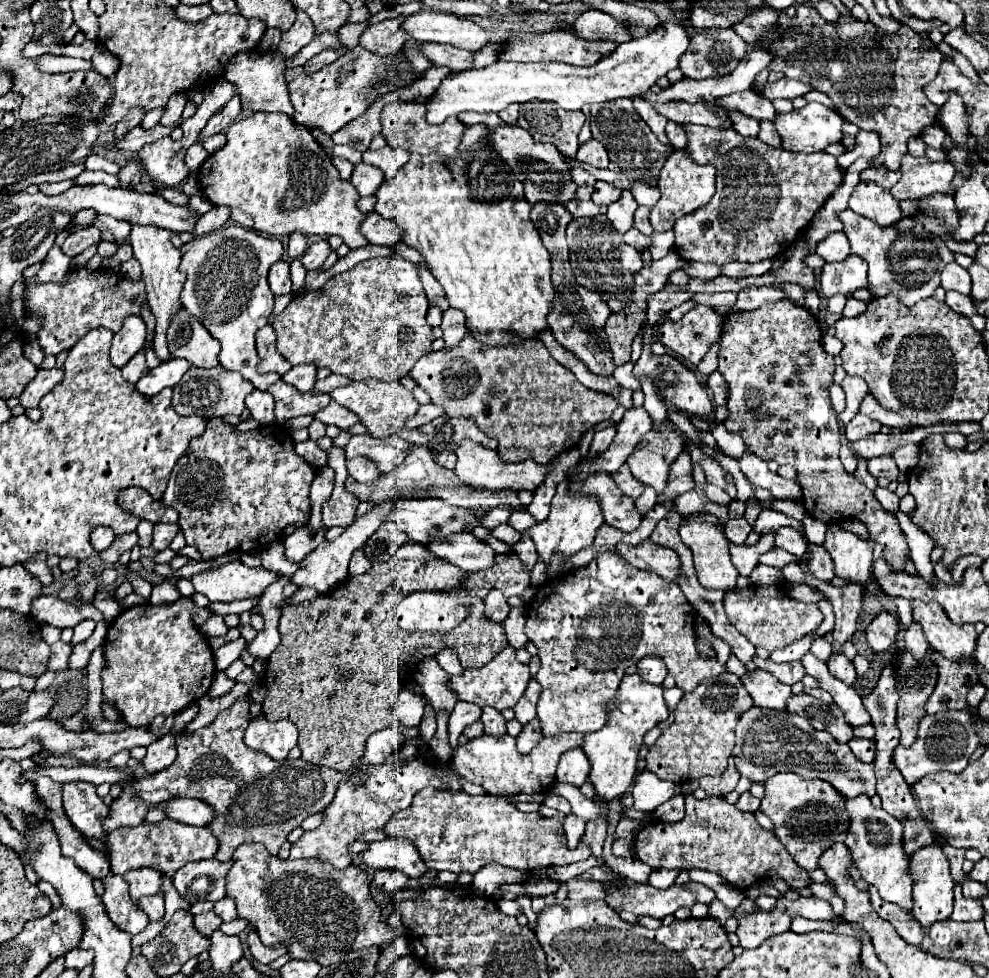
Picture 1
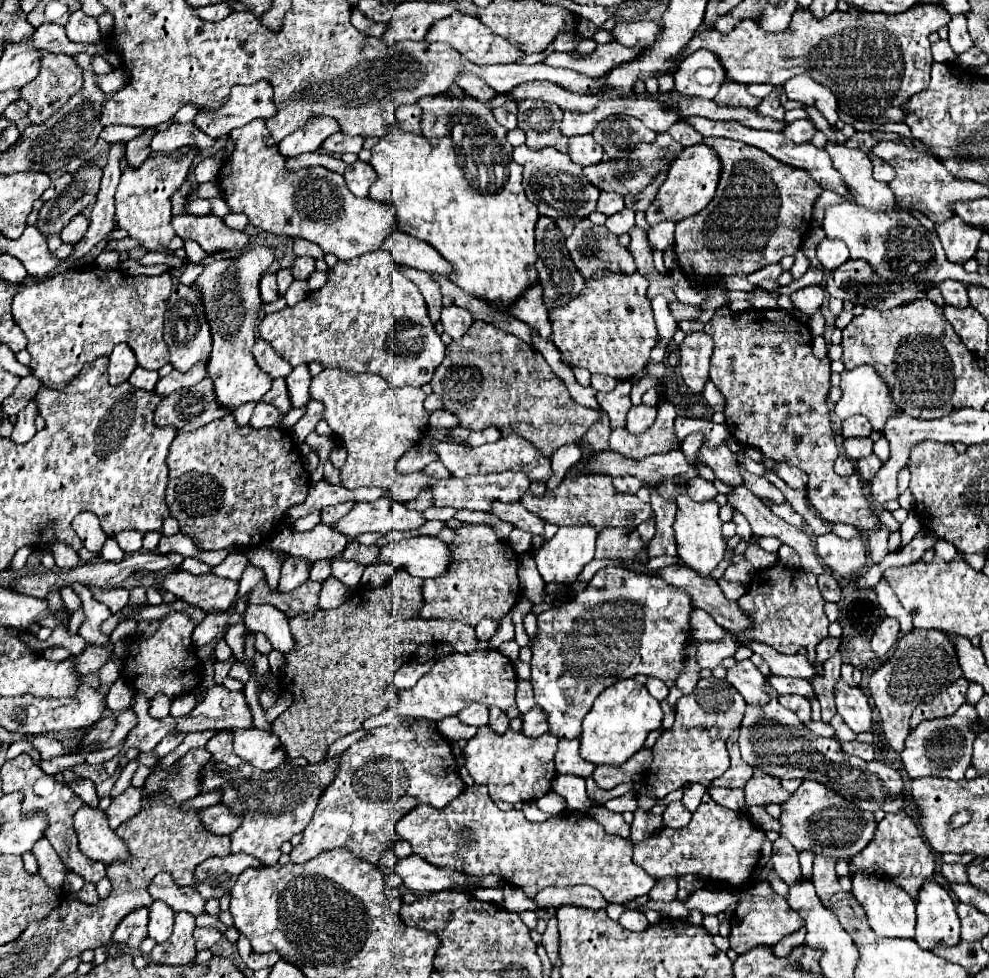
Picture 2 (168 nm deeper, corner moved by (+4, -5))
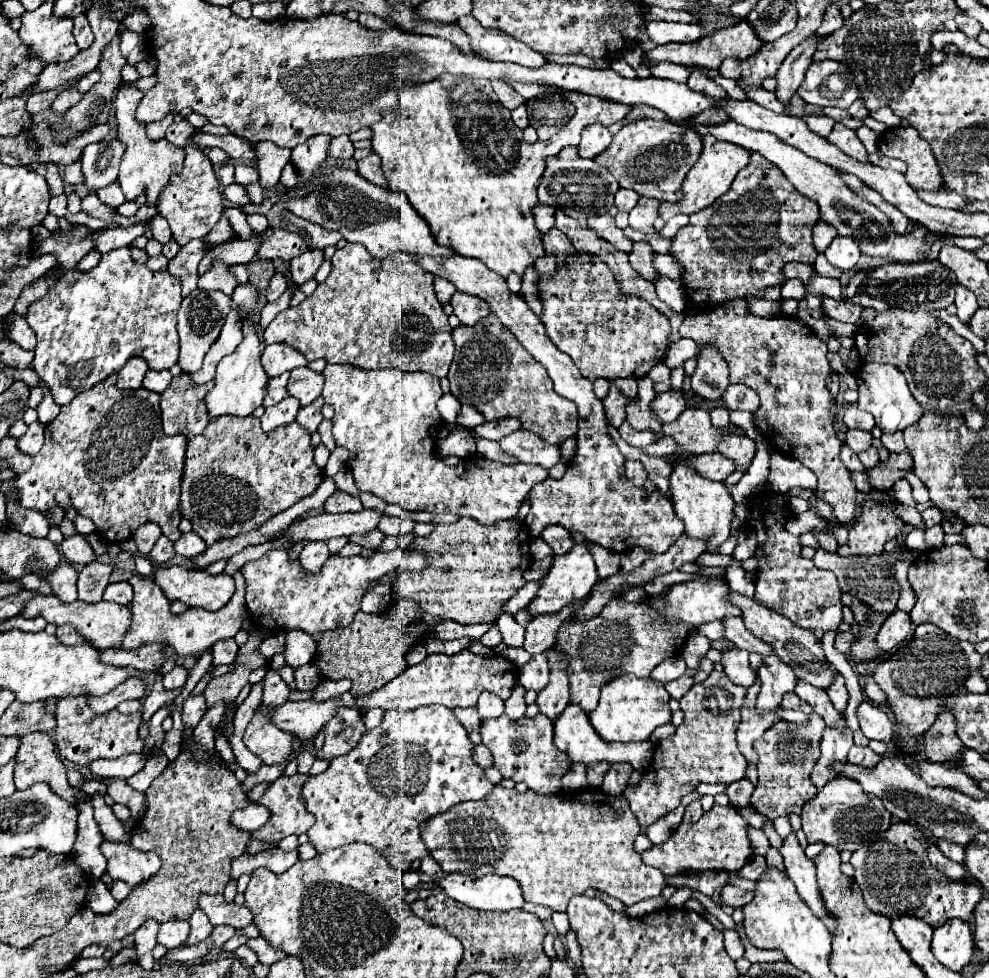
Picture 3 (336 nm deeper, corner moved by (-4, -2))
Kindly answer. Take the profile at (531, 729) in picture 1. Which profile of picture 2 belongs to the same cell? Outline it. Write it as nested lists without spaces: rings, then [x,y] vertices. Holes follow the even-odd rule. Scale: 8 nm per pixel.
[[[534,705],[530,711],[526,711],[522,715],[522,731],[528,737],[540,737],[548,729],[550,729],[550,725],[546,725],[546,713],[542,713],[542,709],[538,709],[538,705]]]

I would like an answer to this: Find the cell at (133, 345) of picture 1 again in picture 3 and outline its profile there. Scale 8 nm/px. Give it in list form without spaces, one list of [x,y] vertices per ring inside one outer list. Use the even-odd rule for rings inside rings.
[[[132,356],[130,362],[124,364],[124,368],[118,372],[118,388],[140,388],[142,378],[148,370],[148,364],[140,356]]]

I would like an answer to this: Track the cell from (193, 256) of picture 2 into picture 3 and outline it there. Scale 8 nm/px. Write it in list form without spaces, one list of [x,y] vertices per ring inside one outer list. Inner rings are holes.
[[[232,238],[224,244],[218,244],[210,248],[204,258],[200,260],[200,270],[198,274],[206,274],[214,262],[222,264],[246,264],[256,256],[256,240],[242,240],[242,238]]]

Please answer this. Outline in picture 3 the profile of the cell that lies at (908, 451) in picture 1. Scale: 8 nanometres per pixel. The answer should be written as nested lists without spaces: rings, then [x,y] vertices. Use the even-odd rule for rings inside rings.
[[[898,480],[898,482],[890,488],[890,496],[892,496],[896,502],[908,504],[908,506],[916,506],[916,502],[914,502],[914,498],[912,498],[912,488],[910,488],[908,480]]]

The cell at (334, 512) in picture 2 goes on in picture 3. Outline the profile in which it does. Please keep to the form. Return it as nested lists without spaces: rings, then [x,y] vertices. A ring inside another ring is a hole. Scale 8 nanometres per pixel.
[[[336,492],[326,500],[324,506],[326,512],[330,514],[338,514],[338,512],[360,512],[362,510],[362,502],[356,496],[350,496],[346,492]]]

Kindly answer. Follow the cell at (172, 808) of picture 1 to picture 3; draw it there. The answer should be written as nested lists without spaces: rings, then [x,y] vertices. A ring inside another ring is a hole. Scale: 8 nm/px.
[[[248,804],[246,808],[236,810],[230,816],[230,822],[236,828],[240,828],[240,830],[250,832],[250,830],[256,830],[256,828],[264,826],[268,822],[268,818],[270,818],[270,812],[264,806],[260,806],[260,804]]]

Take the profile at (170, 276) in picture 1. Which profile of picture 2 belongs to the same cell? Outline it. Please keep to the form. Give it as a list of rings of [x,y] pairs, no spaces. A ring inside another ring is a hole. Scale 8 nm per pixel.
[[[126,155],[122,159],[122,177],[116,191],[116,217],[120,223],[120,229],[126,229],[132,239],[140,239],[142,247],[146,251],[158,251],[164,243],[170,243],[176,235],[170,225],[170,195],[178,191],[178,187],[184,183],[188,169],[192,165],[190,155],[182,157],[170,157],[170,155],[154,155],[148,157],[142,167],[130,169]]]

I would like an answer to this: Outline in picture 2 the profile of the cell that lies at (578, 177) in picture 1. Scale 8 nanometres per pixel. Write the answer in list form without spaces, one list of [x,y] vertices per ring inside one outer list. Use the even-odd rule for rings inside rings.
[[[658,133],[652,143],[636,143],[628,157],[608,159],[598,165],[584,167],[584,175],[588,177],[588,181],[592,185],[596,185],[602,191],[614,191],[620,195],[636,195],[640,191],[644,191],[646,185],[650,185],[656,175],[666,171],[672,165],[674,157],[678,157],[680,151],[682,151],[682,145],[678,141],[674,141],[668,133]]]

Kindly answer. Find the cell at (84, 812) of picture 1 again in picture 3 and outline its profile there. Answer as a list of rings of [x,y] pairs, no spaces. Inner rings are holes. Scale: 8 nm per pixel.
[[[104,838],[100,850],[108,860],[106,872],[114,880],[124,880],[130,886],[138,886],[138,882],[144,882],[150,874],[156,874],[160,866],[160,858],[154,852],[136,850],[130,842],[112,842]]]

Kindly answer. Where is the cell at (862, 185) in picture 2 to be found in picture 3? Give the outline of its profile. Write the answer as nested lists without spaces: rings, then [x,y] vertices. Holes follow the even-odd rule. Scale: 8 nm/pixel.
[[[836,124],[834,130],[828,136],[828,142],[836,144],[846,156],[860,160],[860,162],[868,162],[868,152],[864,148],[864,144],[856,138],[856,132],[846,128],[844,124]]]

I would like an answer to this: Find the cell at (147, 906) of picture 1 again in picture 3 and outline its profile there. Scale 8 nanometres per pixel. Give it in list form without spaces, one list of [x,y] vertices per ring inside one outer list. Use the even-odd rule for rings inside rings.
[[[170,918],[168,922],[160,924],[160,932],[158,932],[158,944],[164,944],[168,950],[178,948],[180,944],[184,944],[184,940],[188,938],[188,922],[180,920],[180,918]]]

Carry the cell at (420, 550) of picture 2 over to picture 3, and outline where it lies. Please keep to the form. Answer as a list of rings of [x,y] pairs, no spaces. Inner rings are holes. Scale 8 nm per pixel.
[[[396,548],[394,552],[374,552],[370,558],[330,556],[320,574],[306,574],[298,562],[290,562],[286,550],[270,550],[260,560],[242,566],[246,578],[246,608],[250,620],[262,630],[290,630],[300,628],[310,636],[318,636],[322,630],[334,630],[348,626],[354,614],[360,610],[362,590],[368,582],[392,570],[426,570],[430,558],[420,550]]]

